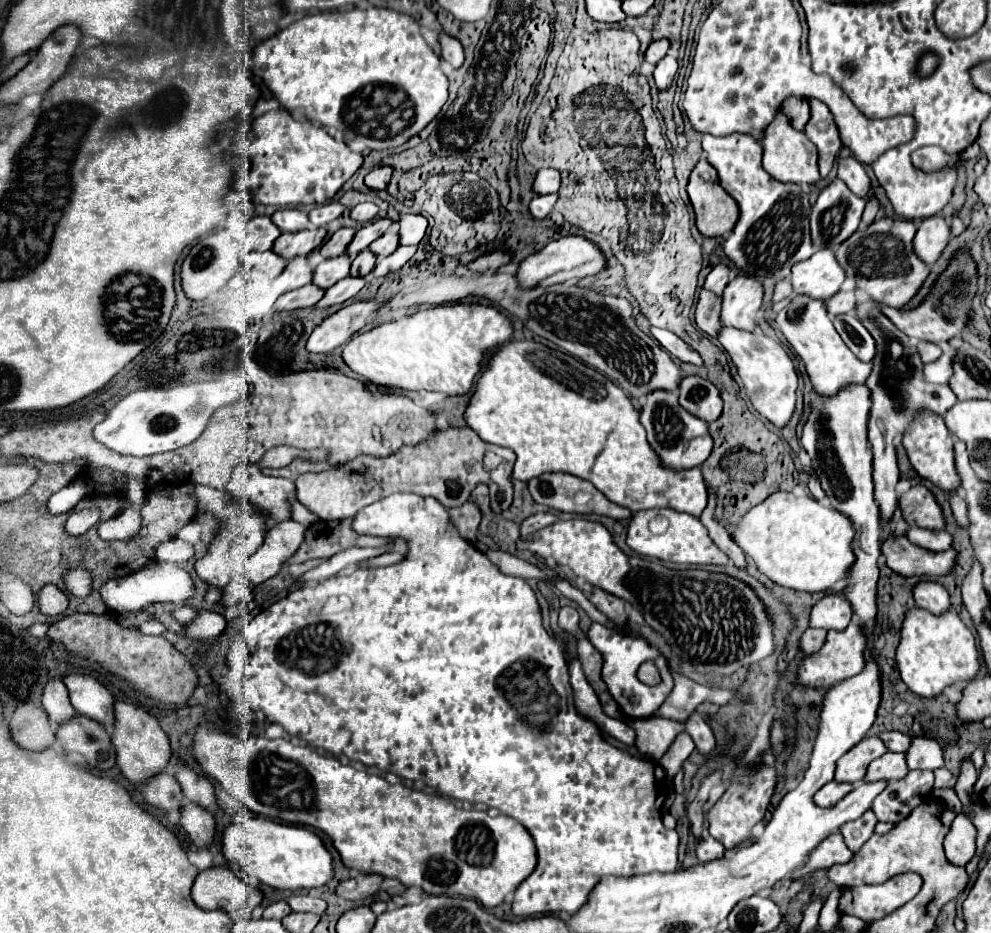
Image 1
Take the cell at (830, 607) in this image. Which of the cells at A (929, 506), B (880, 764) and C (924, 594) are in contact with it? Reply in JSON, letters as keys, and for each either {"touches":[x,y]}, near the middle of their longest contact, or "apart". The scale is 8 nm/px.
{"A":"apart","B":"apart","C":"apart"}

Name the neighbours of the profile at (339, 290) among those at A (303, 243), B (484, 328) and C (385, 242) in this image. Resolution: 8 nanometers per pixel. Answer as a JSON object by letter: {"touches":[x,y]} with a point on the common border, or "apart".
{"A":"apart","B":"apart","C":"apart"}

